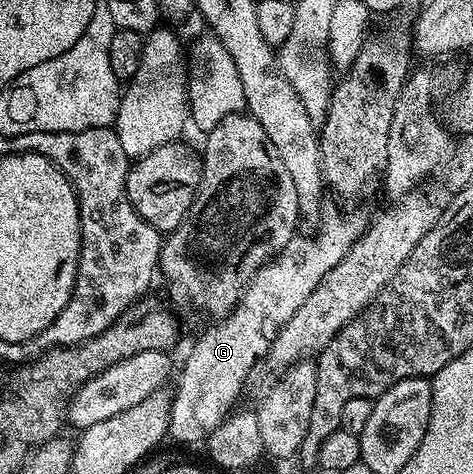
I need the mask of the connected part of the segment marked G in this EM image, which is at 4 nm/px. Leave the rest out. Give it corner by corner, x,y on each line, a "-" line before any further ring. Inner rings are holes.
330,207
317,220
319,232
315,239
306,239
303,233
296,234
279,255
251,278
251,284
244,289
235,308
212,322
215,324
208,331
200,333
183,363
179,389
174,391
171,400
171,420
167,429
172,440
202,444
213,429
223,423
232,410
231,402
242,393
255,362
266,360
267,350
289,317
305,305
305,297
317,289
329,269
333,269
362,237
369,222
368,216
342,215
337,208

